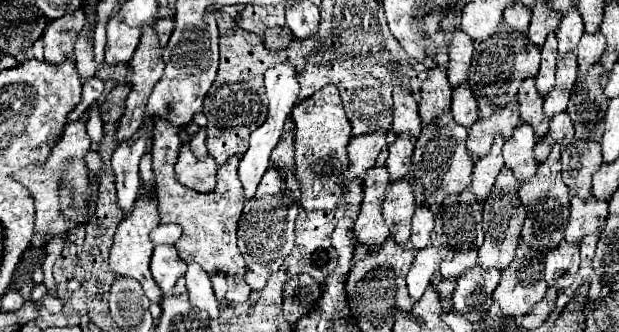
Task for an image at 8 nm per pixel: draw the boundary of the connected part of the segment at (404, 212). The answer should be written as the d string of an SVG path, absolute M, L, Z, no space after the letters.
M398 180L390 184L386 192L386 200L382 206L384 222L390 228L390 240L396 240L396 244L406 246L410 240L410 220L414 214L414 194L406 180Z

